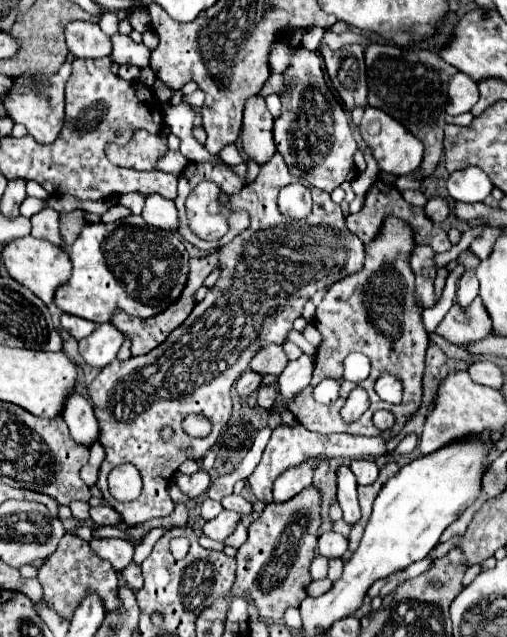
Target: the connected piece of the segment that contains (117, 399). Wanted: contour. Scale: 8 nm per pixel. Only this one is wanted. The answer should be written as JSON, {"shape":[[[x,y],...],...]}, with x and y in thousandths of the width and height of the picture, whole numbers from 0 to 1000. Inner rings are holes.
{"shape":[[[542,240],[535,246],[535,253],[527,253],[527,259],[515,259],[507,281],[499,287],[483,290],[471,303],[456,306],[456,319],[448,325],[432,325],[428,309],[432,309],[432,294],[424,287],[400,284],[369,309],[365,325],[369,325],[377,359],[396,375],[428,375],[428,372],[444,369],[452,359],[452,350],[448,350],[452,334],[471,331],[471,328],[491,334],[491,344],[495,344],[491,356],[432,394],[432,413],[444,419],[444,425],[440,425],[444,438],[436,438],[436,460],[460,463],[460,466],[428,469],[424,447],[420,447],[408,457],[404,469],[385,479],[385,485],[365,501],[365,507],[353,510],[314,545],[306,545],[302,551],[294,551],[290,557],[278,557],[278,560],[258,560],[250,567],[223,567],[219,573],[199,579],[199,586],[183,595],[183,601],[172,611],[176,623],[183,630],[183,639],[187,639],[195,673],[199,673],[195,692],[207,702],[207,724],[195,736],[191,765],[199,768],[207,786],[243,808],[243,818],[250,824],[282,821],[282,818],[294,818],[306,812],[329,812],[341,805],[345,793],[329,777],[337,746],[369,721],[365,708],[373,702],[381,702],[381,717],[396,721],[412,708],[412,702],[428,692],[440,667],[456,655],[456,608],[475,592],[475,586],[487,579],[499,557],[531,538],[558,542],[562,526],[578,516],[578,504],[594,495],[602,473],[609,473],[625,457],[649,454],[661,441],[688,435],[692,429],[704,429],[708,422],[716,422],[716,410],[720,410],[716,391],[720,388],[708,378],[708,372],[700,372],[680,356],[680,338],[673,334],[673,325],[665,319],[657,319],[657,312],[645,300],[621,297],[602,281],[574,275],[566,268],[566,259],[562,259],[554,240]],[[582,286],[592,286],[611,297],[617,327],[606,344],[582,347],[582,353],[578,353],[578,344],[558,341],[546,331],[546,305],[558,290]],[[373,648],[396,648],[416,658],[420,673],[408,686],[396,686],[396,689],[373,686],[357,673],[357,664]],[[321,667],[341,670],[341,677],[345,677],[341,689],[321,692],[314,686],[314,673]],[[239,727],[266,730],[282,752],[282,774],[266,786],[254,786],[254,790],[239,790],[239,786],[223,783],[211,768],[215,739]]]}

